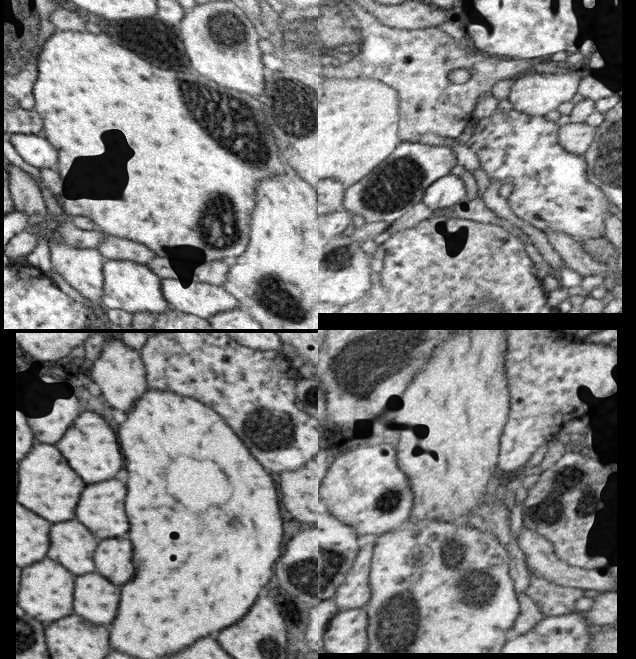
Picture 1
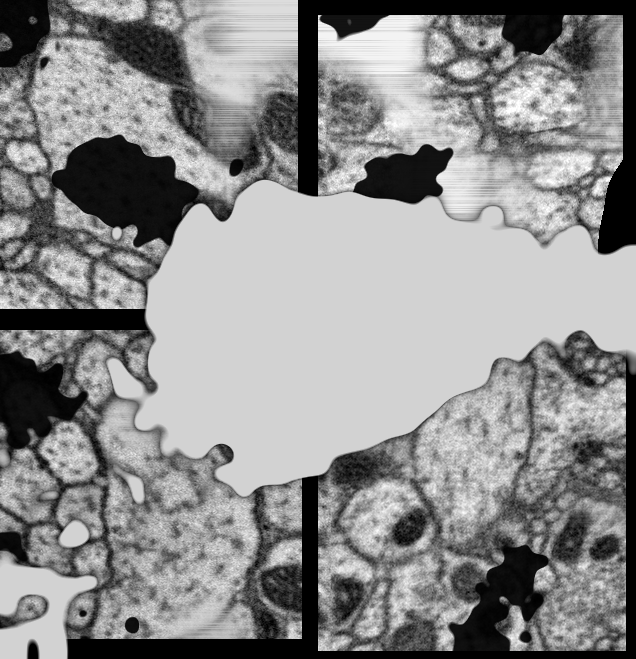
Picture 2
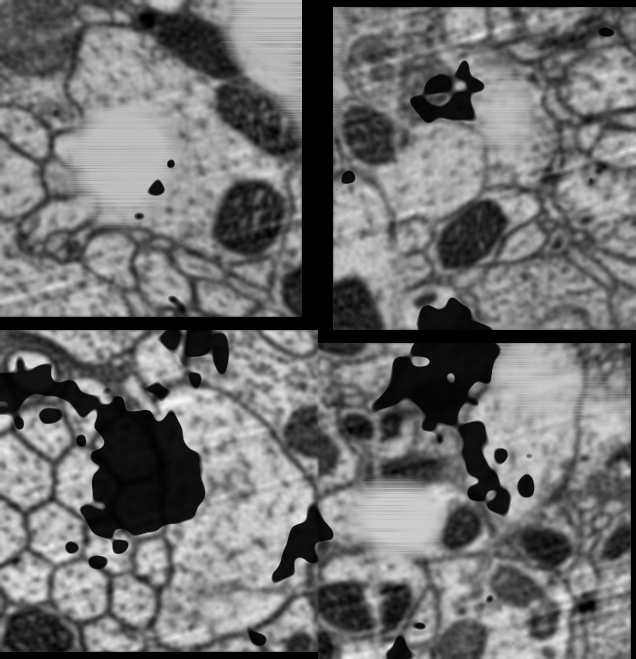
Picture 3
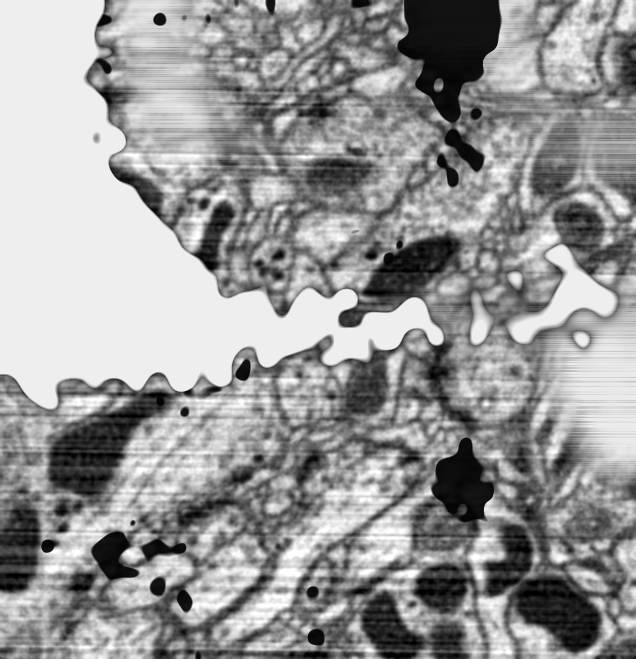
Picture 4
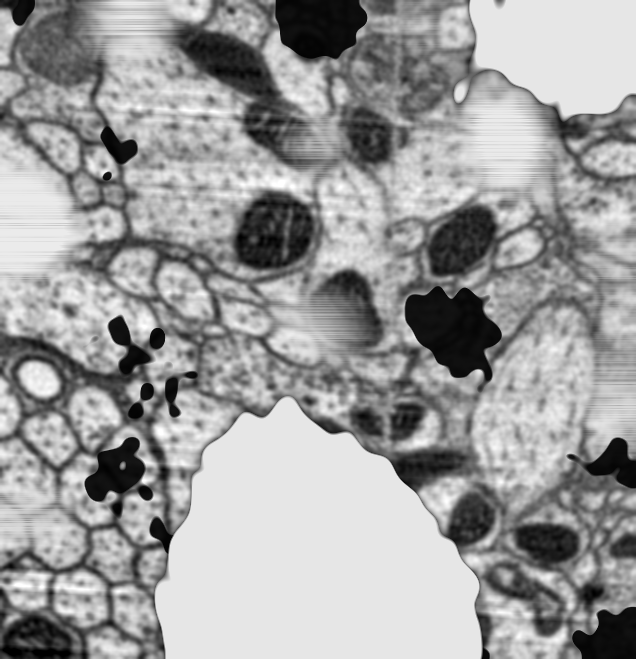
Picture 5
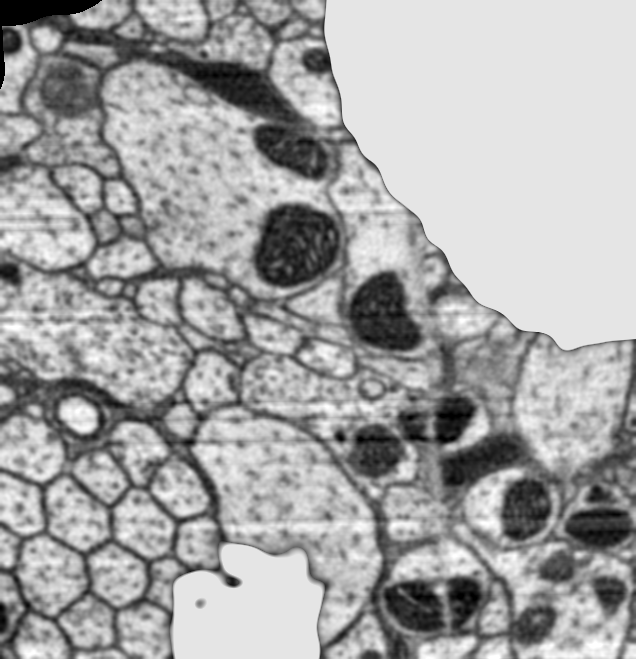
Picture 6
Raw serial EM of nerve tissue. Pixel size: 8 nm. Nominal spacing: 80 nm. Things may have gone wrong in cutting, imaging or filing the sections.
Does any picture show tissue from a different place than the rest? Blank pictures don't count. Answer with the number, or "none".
4

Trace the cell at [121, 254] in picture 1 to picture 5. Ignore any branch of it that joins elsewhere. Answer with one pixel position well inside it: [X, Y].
[217, 283]

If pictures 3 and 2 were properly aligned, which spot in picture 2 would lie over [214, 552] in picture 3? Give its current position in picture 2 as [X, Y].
[156, 554]

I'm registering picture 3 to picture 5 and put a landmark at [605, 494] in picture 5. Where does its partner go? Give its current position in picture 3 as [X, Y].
[597, 493]

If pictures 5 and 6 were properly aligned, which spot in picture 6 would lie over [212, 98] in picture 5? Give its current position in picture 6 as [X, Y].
[223, 122]

